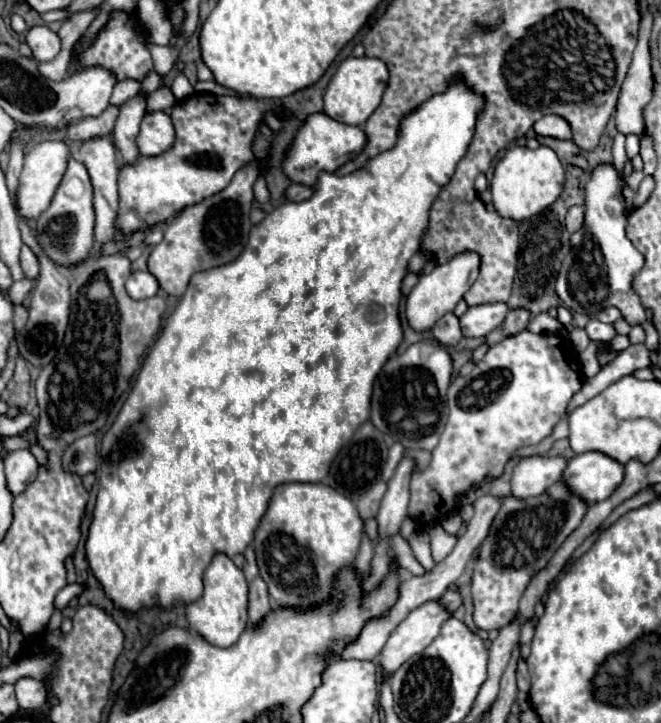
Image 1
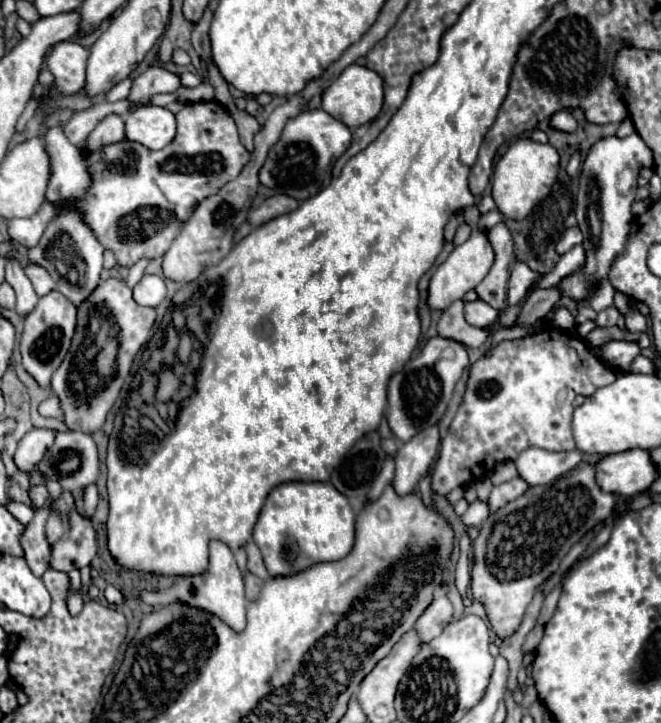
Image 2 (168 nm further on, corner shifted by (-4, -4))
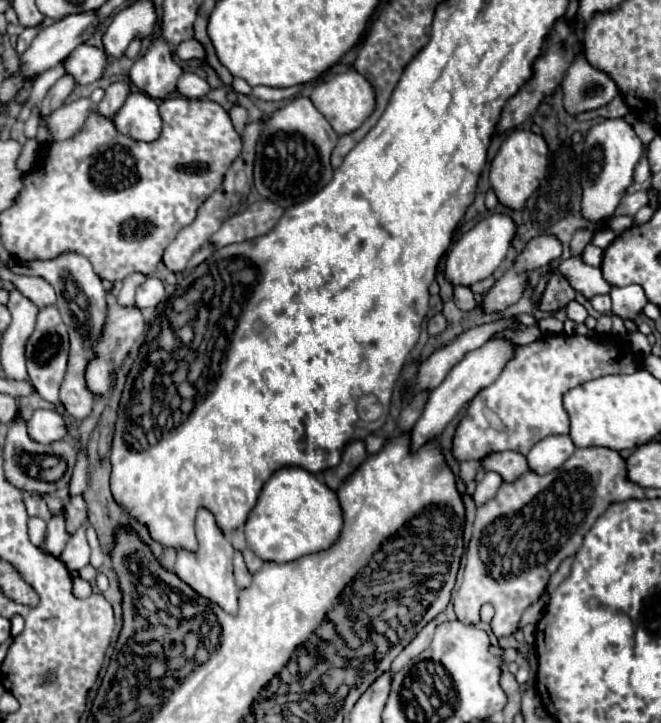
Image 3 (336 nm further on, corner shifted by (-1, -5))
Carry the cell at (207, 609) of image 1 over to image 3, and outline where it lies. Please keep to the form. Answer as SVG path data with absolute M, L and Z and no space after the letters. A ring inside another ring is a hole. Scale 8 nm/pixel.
M200 509L196 517L196 539L198 539L198 551L188 553L188 551L178 551L176 559L176 575L192 587L198 595L210 599L212 603L218 603L226 613L236 615L238 613L238 589L234 583L234 573L232 573L232 555L234 549L230 541L222 535L222 531L216 527L214 515L208 509Z

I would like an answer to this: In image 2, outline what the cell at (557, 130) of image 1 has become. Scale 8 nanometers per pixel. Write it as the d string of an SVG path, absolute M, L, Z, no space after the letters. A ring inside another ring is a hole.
M561 110L561 112L555 112L555 114L553 114L551 126L557 128L557 130L563 130L563 132L575 132L577 120L575 120L567 110Z

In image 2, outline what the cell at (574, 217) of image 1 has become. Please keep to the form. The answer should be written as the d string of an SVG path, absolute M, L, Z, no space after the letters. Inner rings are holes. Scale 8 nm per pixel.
M575 226L575 228L567 229L567 232L563 234L563 238L557 242L557 252L559 254L565 254L567 250L571 250L575 244L581 244L583 242L583 234L581 230Z

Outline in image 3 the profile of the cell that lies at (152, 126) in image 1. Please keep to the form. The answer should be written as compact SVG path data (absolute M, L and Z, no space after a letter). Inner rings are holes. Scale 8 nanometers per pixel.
M132 91L114 117L120 133L136 141L156 141L162 135L162 117L158 103L140 91Z

